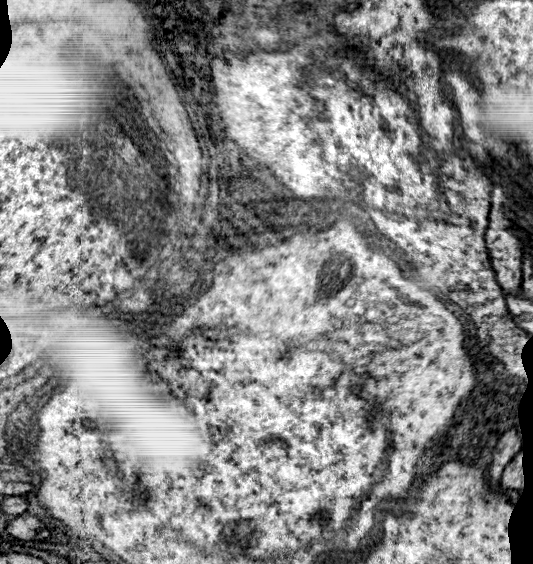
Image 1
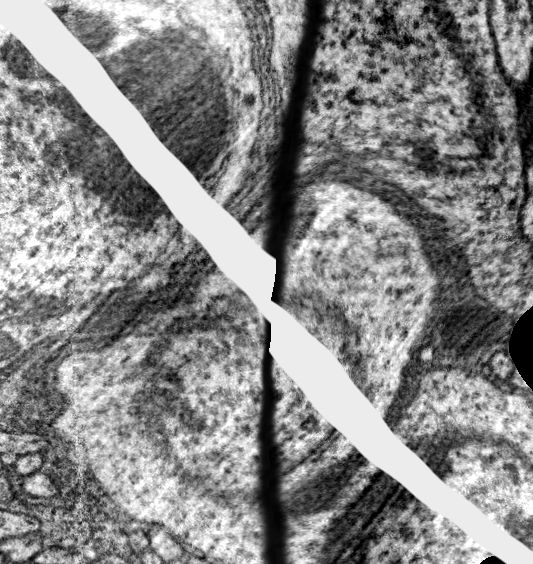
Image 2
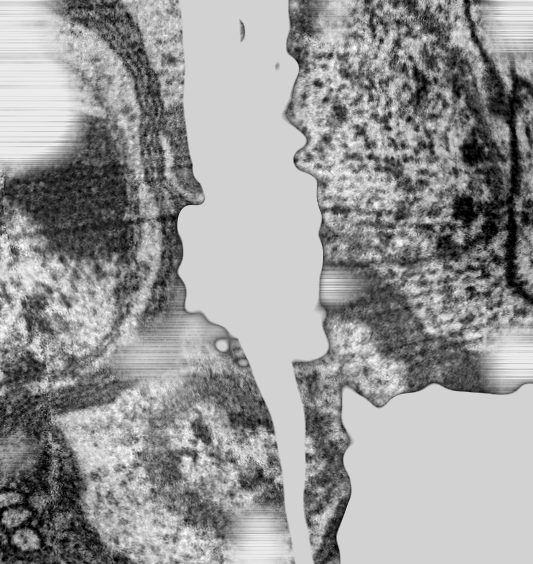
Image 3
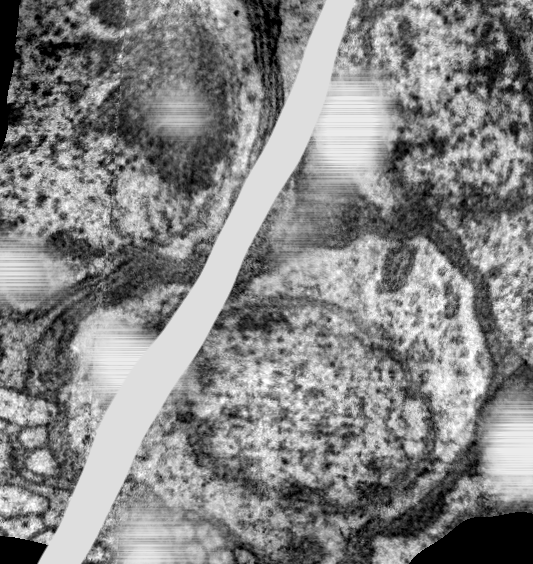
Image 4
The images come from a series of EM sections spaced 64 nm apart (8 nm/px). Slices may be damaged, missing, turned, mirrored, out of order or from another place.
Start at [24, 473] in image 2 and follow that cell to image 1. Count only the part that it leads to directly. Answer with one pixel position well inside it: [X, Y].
[14, 507]

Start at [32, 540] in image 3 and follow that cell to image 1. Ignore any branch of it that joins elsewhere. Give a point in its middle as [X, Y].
[27, 528]

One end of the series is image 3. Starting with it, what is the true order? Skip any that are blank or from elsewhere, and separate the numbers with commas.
3, 2, 4, 1

